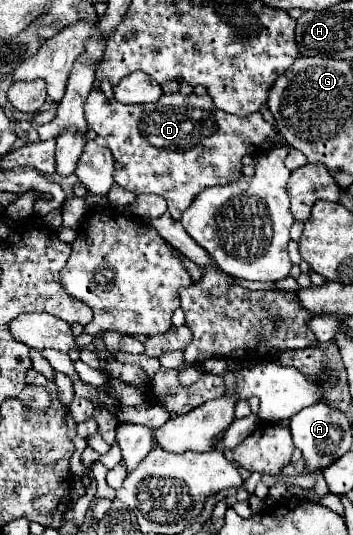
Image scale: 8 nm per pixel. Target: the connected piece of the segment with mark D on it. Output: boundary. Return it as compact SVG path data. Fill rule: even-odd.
M101 89L89 93L85 101L85 117L91 131L101 135L113 153L115 159L115 183L123 189L139 195L139 193L155 193L167 201L169 213L175 221L181 219L183 211L191 205L191 201L207 187L227 185L241 177L241 159L245 155L255 155L255 151L271 149L273 145L285 143L283 137L271 127L261 113L253 113L249 117L235 117L231 113L223 113L217 109L209 95L183 95L183 93L167 93L159 97L155 103L147 105L123 105L115 99L105 99Z

